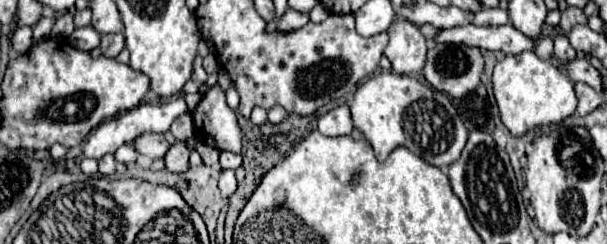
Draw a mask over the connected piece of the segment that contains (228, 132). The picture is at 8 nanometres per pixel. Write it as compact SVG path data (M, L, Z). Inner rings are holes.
M214 85L200 99L196 111L192 113L196 125L196 139L220 151L240 153L242 131L238 127L236 113L226 105L224 95L224 89L220 85Z

